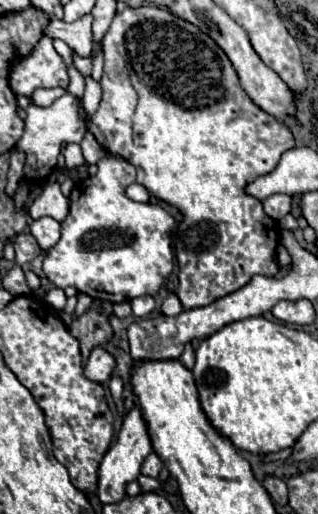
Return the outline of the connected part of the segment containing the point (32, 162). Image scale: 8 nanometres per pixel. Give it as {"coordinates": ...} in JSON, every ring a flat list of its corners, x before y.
{"coordinates":[[66,92,48,108,38,108,38,106,30,104,26,108,26,114,28,116,24,120,24,136,20,138,16,148,26,152,26,166,24,166,26,180,28,182,42,182,46,178,30,178,30,176,38,176,44,170,52,170,56,166,58,154,62,152,62,146,72,144,72,142,78,144,86,132,86,124,80,118,80,98]]}

